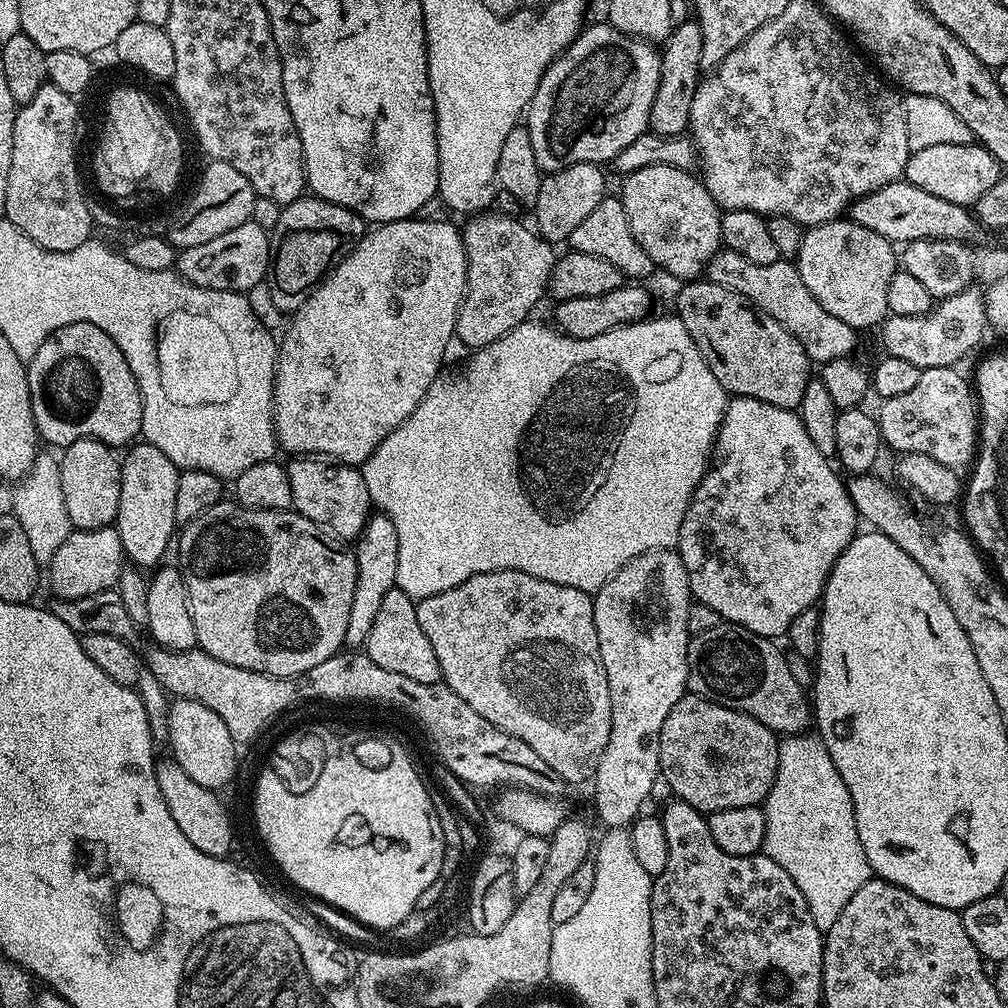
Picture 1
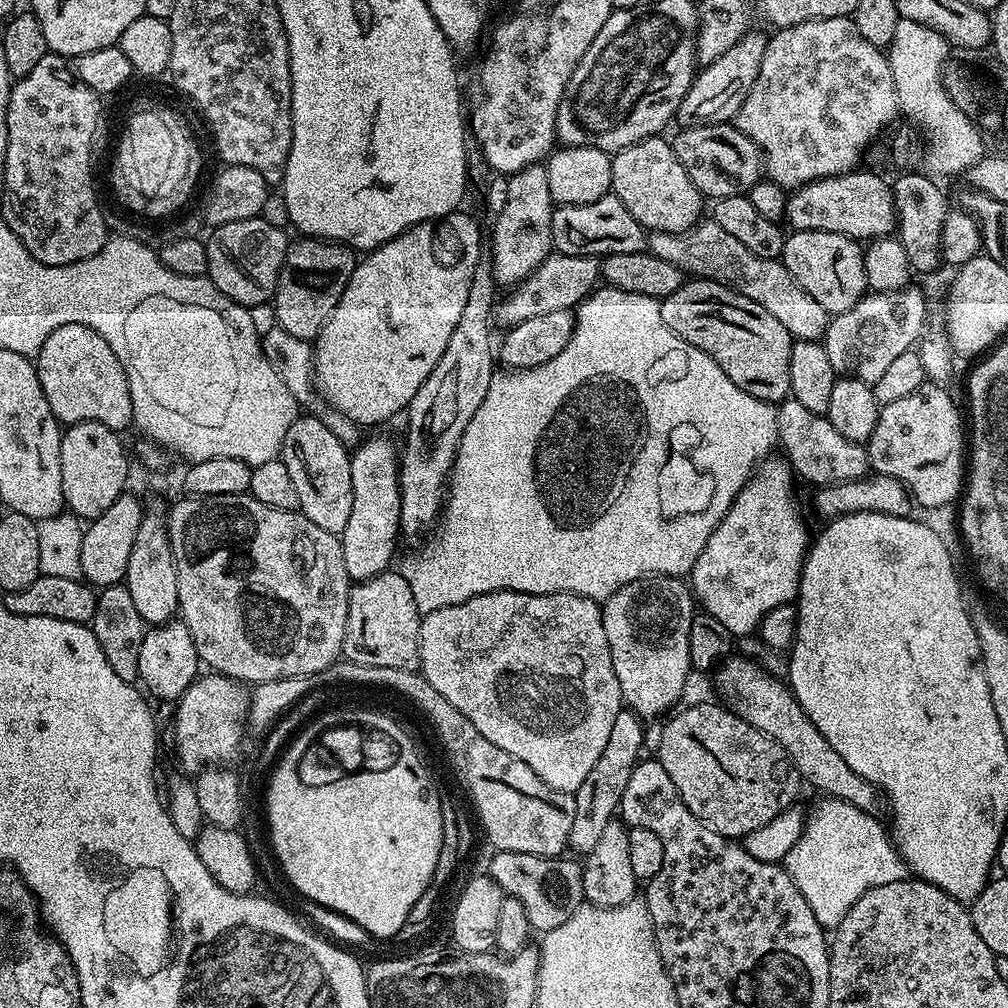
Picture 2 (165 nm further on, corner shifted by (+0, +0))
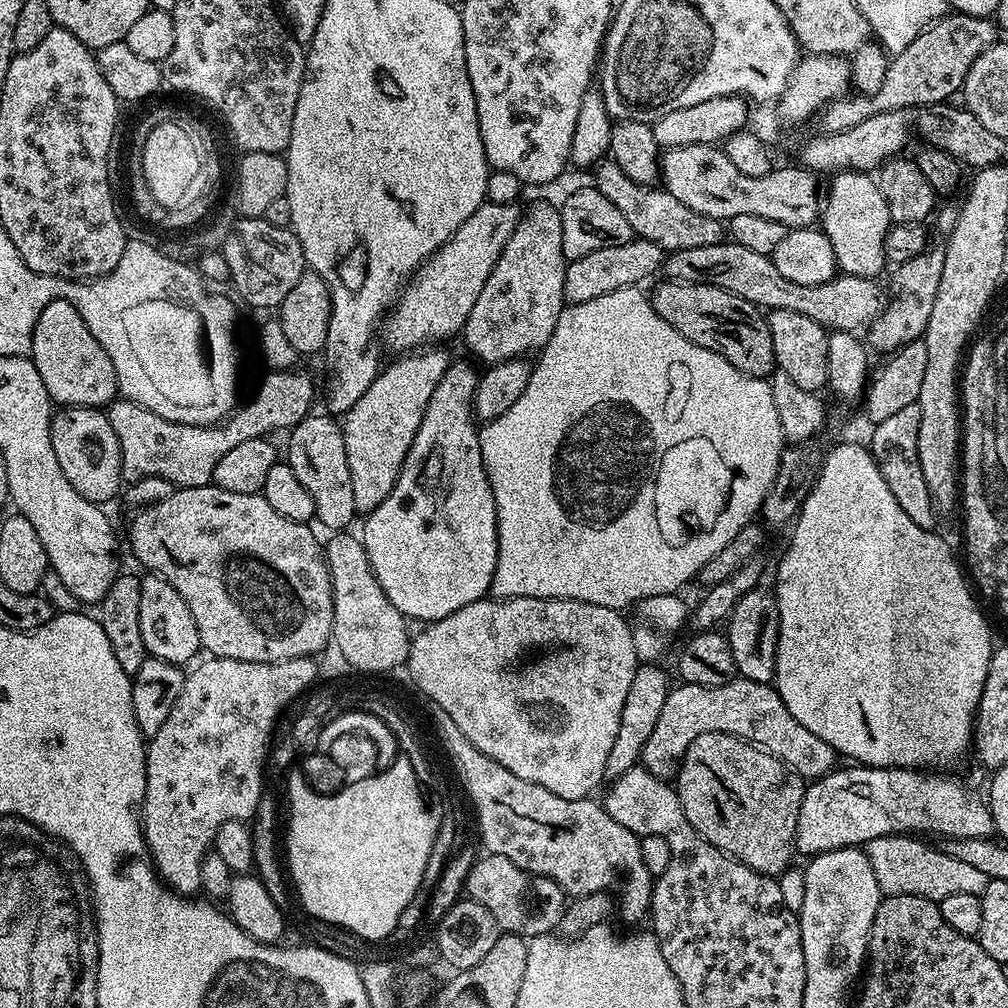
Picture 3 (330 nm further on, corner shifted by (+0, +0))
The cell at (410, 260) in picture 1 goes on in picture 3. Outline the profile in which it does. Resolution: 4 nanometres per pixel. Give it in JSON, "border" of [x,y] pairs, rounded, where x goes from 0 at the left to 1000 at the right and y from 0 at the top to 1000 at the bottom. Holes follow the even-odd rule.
{"border":[[[482,200],[450,228],[450,232],[435,247],[426,258],[413,267],[408,278],[401,284],[399,293],[389,303],[379,318],[380,344],[386,345],[389,351],[401,351],[406,347],[417,347],[422,343],[433,343],[437,337],[444,337],[459,326],[486,268],[494,260],[502,240],[516,215],[517,207],[511,201],[492,203]]]}

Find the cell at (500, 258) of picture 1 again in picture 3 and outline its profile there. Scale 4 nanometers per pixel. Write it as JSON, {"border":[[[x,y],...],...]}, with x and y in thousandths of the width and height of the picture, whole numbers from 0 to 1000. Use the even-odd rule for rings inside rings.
{"border":[[[629,236],[617,244],[601,244],[601,248],[589,248],[589,252],[581,252],[572,258],[564,258],[560,264],[558,288],[563,302],[585,300],[585,296],[597,296],[597,292],[605,292],[605,288],[617,288],[634,283],[635,278],[656,269],[660,249],[649,240]]]}

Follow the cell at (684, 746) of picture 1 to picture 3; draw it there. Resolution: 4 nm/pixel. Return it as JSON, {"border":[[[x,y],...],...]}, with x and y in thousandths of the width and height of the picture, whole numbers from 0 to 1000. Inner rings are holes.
{"border":[[[719,726],[696,728],[676,752],[669,781],[685,819],[713,845],[767,871],[787,856],[792,800],[800,775],[763,746]]]}

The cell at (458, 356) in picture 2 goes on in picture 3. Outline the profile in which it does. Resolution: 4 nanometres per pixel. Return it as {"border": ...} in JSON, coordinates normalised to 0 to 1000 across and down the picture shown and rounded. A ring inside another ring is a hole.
{"border":[[[456,357],[453,359],[445,360],[442,371],[438,371],[438,379],[435,379],[434,386],[431,387],[431,392],[428,393],[427,399],[423,403],[423,411],[419,411],[419,423],[415,423],[415,431],[411,431],[411,438],[407,442],[407,446],[403,450],[403,454],[399,458],[399,466],[395,470],[395,478],[391,478],[391,486],[387,486],[387,490],[383,490],[383,494],[379,494],[379,498],[367,509],[364,509],[363,515],[365,516],[361,520],[361,528],[359,527],[359,535],[361,537],[361,545],[363,550],[367,554],[367,562],[371,565],[371,569],[375,573],[375,577],[379,581],[379,585],[387,597],[391,597],[391,601],[395,606],[400,609],[406,616],[412,617],[412,615],[421,615],[417,617],[428,617],[430,615],[438,615],[442,613],[442,609],[450,609],[450,605],[458,605],[458,601],[466,601],[466,597],[474,597],[481,594],[487,588],[488,574],[490,573],[490,565],[494,562],[494,510],[492,509],[492,503],[490,502],[490,486],[486,486],[486,474],[482,470],[482,462],[478,458],[478,442],[476,441],[476,431],[474,428],[473,418],[470,416],[470,410],[468,408],[468,396],[472,390],[472,379],[474,376],[473,366],[468,366],[462,358]]]}

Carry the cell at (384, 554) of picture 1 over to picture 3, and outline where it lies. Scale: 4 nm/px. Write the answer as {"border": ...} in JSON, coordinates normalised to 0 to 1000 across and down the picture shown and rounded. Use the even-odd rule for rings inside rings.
{"border":[[[425,343],[420,347],[409,347],[404,351],[392,354],[389,362],[382,364],[363,391],[351,399],[347,408],[340,410],[339,424],[343,438],[343,462],[347,462],[347,483],[351,486],[351,502],[354,509],[364,510],[372,506],[391,486],[391,478],[395,478],[395,470],[399,466],[399,458],[411,438],[411,431],[415,431],[415,423],[419,423],[419,411],[423,411],[423,403],[438,379],[438,371],[442,371],[446,354],[439,349],[439,344]]]}

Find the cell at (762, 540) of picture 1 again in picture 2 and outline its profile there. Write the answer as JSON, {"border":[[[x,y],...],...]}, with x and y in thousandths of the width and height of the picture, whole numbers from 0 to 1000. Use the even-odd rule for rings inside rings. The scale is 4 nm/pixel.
{"border":[[[763,455],[730,491],[729,498],[716,518],[712,518],[704,534],[700,534],[700,542],[696,542],[696,550],[692,550],[692,558],[688,558],[685,568],[685,582],[689,598],[693,602],[695,599],[698,602],[695,604],[701,610],[712,613],[712,617],[724,625],[727,633],[742,631],[745,627],[747,630],[753,624],[756,613],[760,613],[768,601],[787,598],[794,585],[794,570],[804,543],[802,520],[790,497],[786,461],[781,455],[770,455]]]}

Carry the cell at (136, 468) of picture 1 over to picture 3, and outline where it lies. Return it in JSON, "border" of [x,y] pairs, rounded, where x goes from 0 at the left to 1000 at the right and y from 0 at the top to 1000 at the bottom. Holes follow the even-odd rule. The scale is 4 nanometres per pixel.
{"border":[[[144,570],[139,580],[141,598],[137,600],[137,617],[141,621],[141,637],[148,652],[180,661],[189,660],[195,654],[194,647],[197,648],[199,642],[196,621],[192,617],[192,609],[188,609],[188,601],[181,597],[181,589],[177,589],[177,585],[173,585],[173,581],[169,581],[169,577],[160,571]]]}

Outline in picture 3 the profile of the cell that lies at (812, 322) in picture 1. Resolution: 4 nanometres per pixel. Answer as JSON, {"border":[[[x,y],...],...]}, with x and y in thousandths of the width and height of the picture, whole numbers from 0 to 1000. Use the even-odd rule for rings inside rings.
{"border":[[[600,158],[590,164],[590,171],[590,187],[601,192],[601,196],[605,196],[609,204],[613,204],[615,211],[621,215],[621,220],[625,220],[628,231],[634,237],[649,240],[660,251],[685,248],[685,244],[713,242],[719,237],[720,226],[715,219],[700,212],[692,212],[685,208],[685,204],[677,204],[677,200],[673,200],[669,192],[659,189],[658,186],[634,183],[621,177],[621,173],[617,173],[617,169],[607,158]]]}

